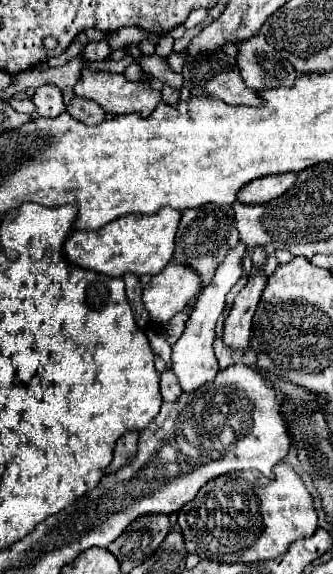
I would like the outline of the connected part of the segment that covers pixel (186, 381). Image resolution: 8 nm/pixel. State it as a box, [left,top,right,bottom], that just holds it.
[171,242,245,392]

